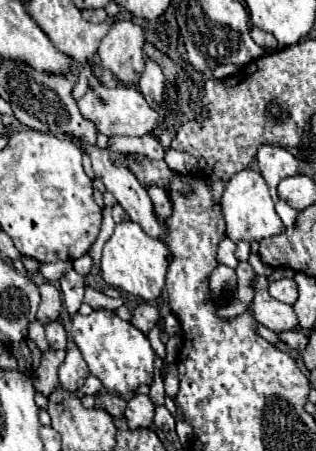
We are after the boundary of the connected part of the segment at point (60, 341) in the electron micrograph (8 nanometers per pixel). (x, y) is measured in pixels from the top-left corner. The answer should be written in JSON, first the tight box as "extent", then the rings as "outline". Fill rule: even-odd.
{"extent":[46,321,66,351],"outline":[[[52,321],[48,323],[46,327],[46,339],[48,339],[48,345],[52,349],[64,349],[66,351],[66,331],[62,327],[60,321]]]}

